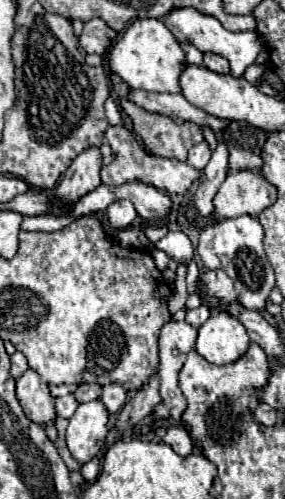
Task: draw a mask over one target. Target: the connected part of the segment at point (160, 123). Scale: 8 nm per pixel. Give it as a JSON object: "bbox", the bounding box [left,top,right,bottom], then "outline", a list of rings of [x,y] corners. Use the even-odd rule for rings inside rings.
{"bbox":[111,74,205,160],"outline":[[[111,74],[111,82],[113,82],[113,88],[115,88],[115,92],[117,92],[117,98],[119,98],[119,104],[121,104],[123,112],[131,118],[131,122],[133,122],[133,130],[135,130],[135,134],[143,140],[143,146],[145,146],[147,152],[157,154],[157,156],[165,156],[165,158],[185,160],[189,148],[191,148],[193,144],[199,144],[199,142],[205,140],[205,138],[203,138],[203,132],[201,132],[201,128],[199,128],[197,124],[193,124],[193,122],[177,124],[177,122],[173,122],[171,118],[167,118],[167,116],[145,112],[143,108],[135,106],[131,100],[127,100],[125,96],[127,96],[127,88],[129,88],[129,86],[127,86],[117,74]]]}

